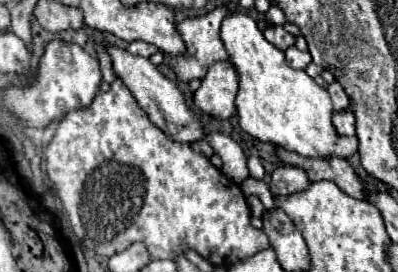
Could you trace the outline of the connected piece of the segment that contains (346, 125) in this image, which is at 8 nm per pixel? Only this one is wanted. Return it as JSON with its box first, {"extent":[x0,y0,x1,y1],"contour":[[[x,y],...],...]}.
{"extent":[333,112,355,136],"contour":[[[341,112],[333,116],[333,126],[339,136],[353,136],[355,134],[355,118],[353,112]]]}

